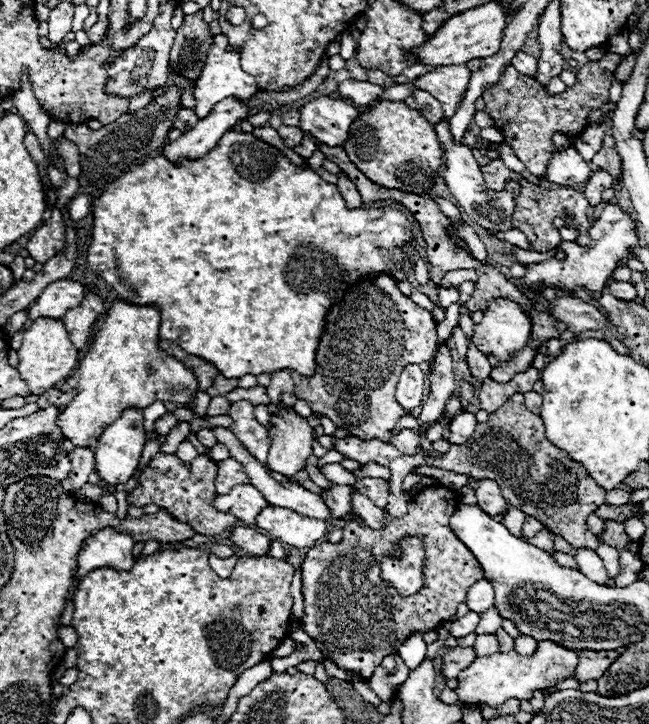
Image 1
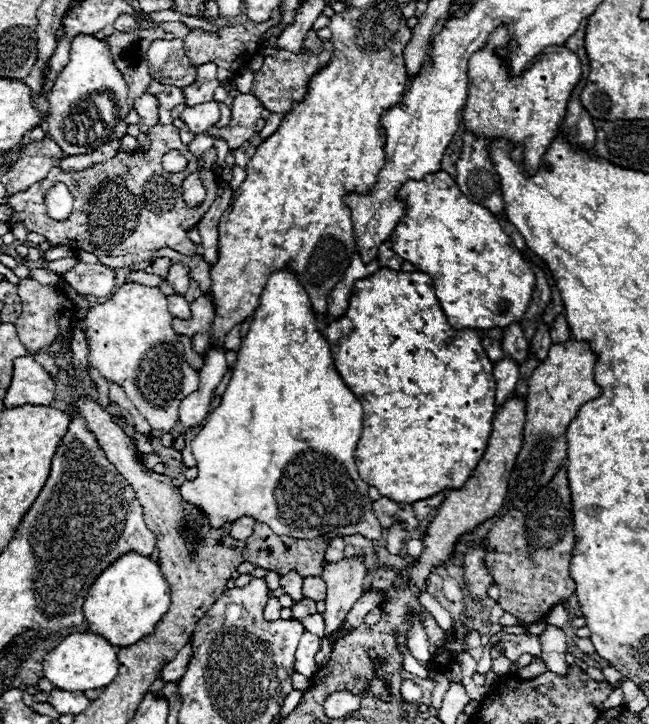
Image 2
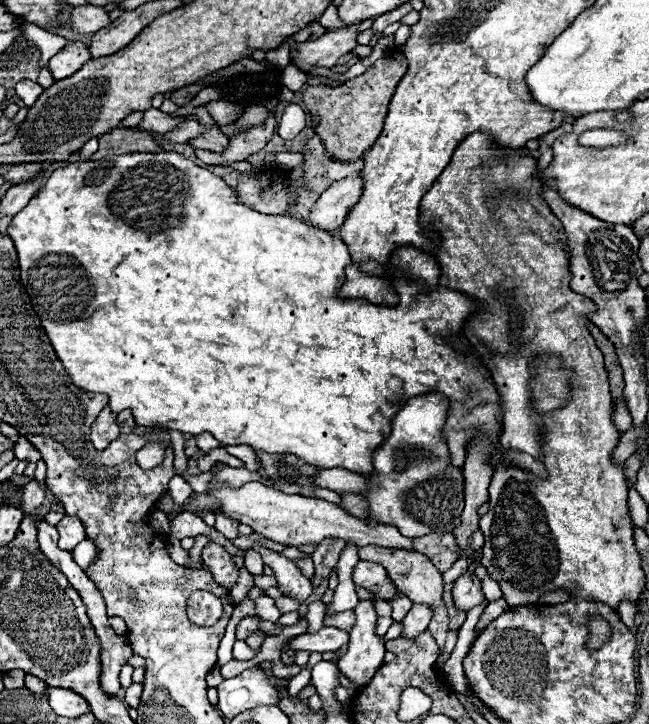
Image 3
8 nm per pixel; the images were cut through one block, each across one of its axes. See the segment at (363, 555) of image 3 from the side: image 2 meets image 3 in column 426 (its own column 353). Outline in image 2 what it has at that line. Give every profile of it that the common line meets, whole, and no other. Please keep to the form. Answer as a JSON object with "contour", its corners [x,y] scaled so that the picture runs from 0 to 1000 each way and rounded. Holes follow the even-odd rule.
{"contour":[[[549,768],[539,773],[524,773],[524,779],[502,779],[493,798],[502,804],[502,843],[496,851],[502,878],[508,878],[527,867],[545,831],[561,820],[564,785]]]}

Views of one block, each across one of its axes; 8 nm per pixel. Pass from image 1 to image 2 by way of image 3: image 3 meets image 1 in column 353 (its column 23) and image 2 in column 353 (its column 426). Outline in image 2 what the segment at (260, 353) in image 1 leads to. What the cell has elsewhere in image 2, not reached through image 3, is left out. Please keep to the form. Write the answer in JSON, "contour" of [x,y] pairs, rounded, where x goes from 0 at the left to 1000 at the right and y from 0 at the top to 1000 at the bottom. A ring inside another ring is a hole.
{"contour":[[[586,370],[545,392],[542,414],[527,439],[496,456],[508,475],[515,506],[530,530],[555,550],[561,591],[545,624],[564,669],[579,671],[607,693],[638,696],[681,677],[706,677],[737,644],[764,572],[758,500],[733,456],[700,456],[672,412],[666,384],[653,376],[607,376]]]}

